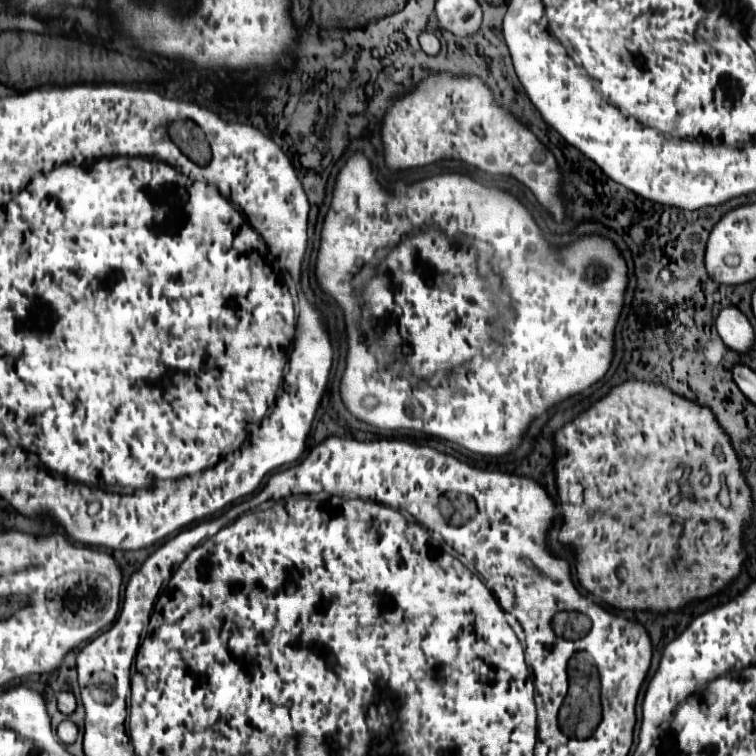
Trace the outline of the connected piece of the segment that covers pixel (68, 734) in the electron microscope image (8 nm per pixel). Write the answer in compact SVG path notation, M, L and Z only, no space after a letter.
M66 719L66 721L62 721L62 723L58 725L56 733L58 733L58 737L60 737L60 741L62 741L64 745L70 745L70 743L74 743L76 737L78 737L78 727L76 727L72 721Z

